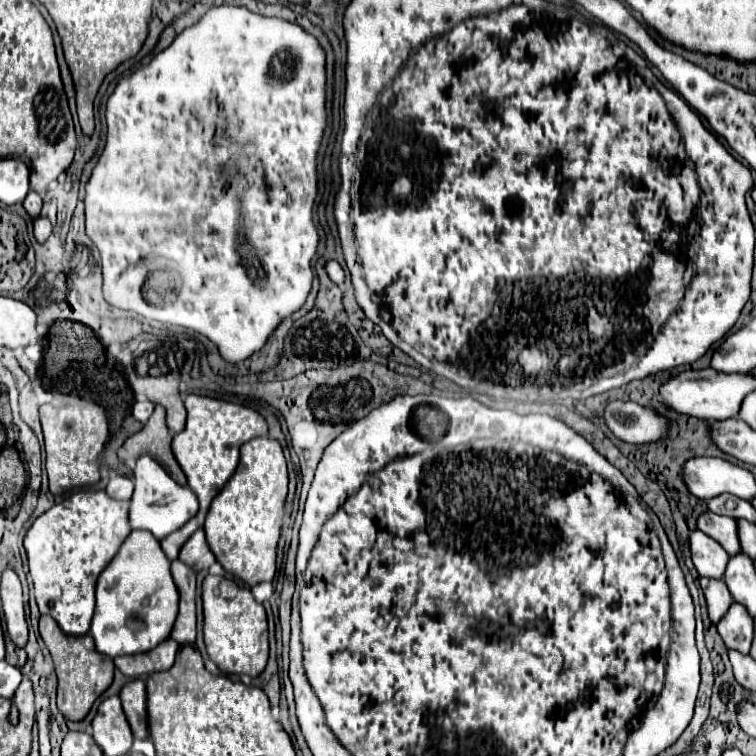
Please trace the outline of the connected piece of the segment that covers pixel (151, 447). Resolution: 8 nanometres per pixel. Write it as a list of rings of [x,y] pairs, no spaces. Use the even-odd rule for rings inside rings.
[[[156,406],[154,414],[150,416],[150,420],[144,424],[144,428],[136,434],[132,434],[118,450],[118,458],[132,468],[136,458],[140,458],[142,454],[154,456],[154,460],[158,460],[166,472],[172,476],[172,480],[176,480],[180,486],[186,486],[186,476],[182,472],[182,468],[178,466],[172,450],[170,450],[170,442],[172,442],[172,434],[166,426],[166,412],[162,406]]]

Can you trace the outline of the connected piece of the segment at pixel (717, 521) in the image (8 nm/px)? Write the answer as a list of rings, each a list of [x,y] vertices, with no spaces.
[[[706,512],[698,518],[698,528],[704,534],[708,534],[710,538],[714,538],[716,542],[720,542],[720,546],[730,556],[736,556],[742,550],[740,540],[738,540],[738,526],[736,526],[734,518],[718,516],[714,512]]]

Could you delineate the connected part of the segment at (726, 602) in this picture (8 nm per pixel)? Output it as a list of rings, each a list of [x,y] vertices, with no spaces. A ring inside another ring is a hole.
[[[702,578],[700,580],[704,598],[706,598],[706,606],[708,606],[708,616],[712,620],[712,624],[718,624],[722,620],[722,616],[728,612],[730,604],[732,604],[732,596],[724,584],[724,580],[710,580],[710,578]]]

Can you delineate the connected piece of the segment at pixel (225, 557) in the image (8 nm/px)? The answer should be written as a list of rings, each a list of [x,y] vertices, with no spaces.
[[[254,438],[240,448],[240,464],[206,516],[206,540],[222,568],[248,586],[270,582],[276,574],[276,548],[282,530],[288,472],[282,446],[274,438]]]

